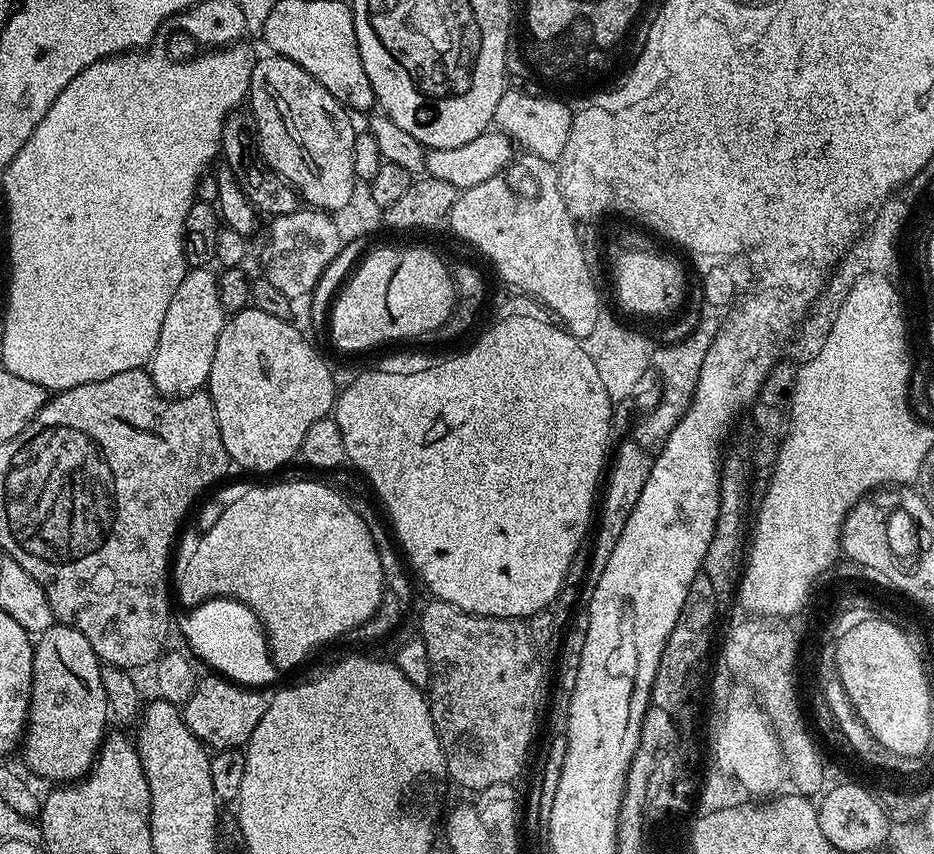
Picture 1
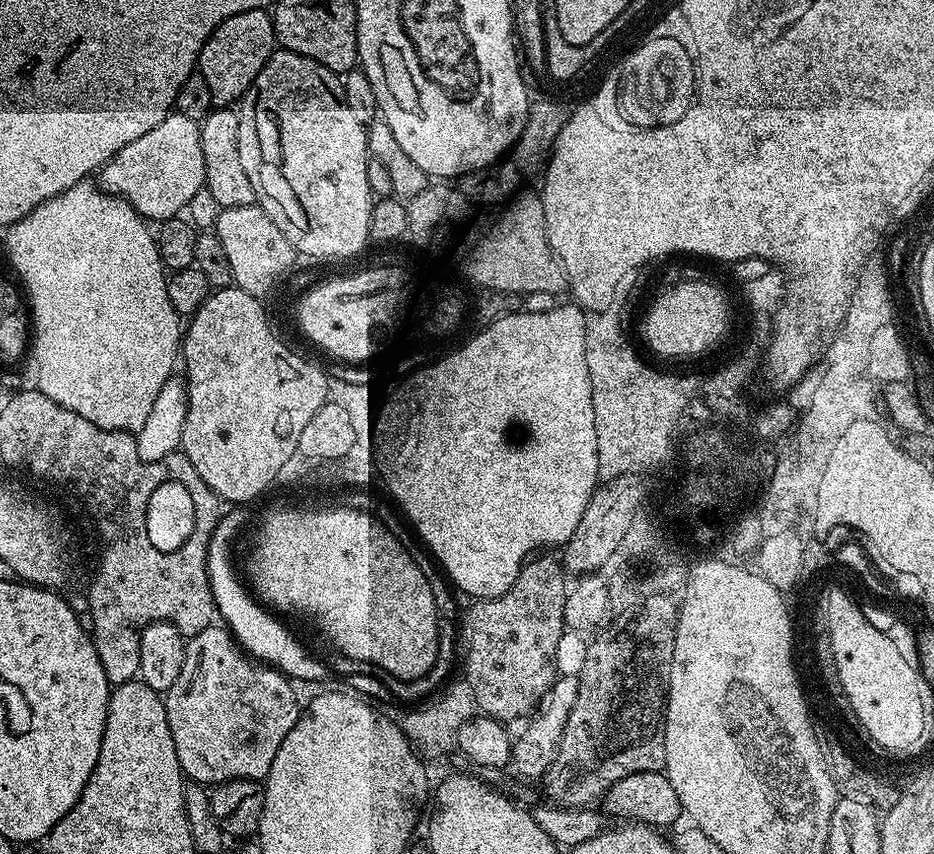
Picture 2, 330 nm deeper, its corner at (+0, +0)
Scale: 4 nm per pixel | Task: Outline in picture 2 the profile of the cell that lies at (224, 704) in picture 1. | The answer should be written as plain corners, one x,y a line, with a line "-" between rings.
219,623
194,634
185,643
182,670
163,702
181,772
189,781
205,786
217,786
234,779
262,782
268,777
270,766
274,766
278,746
282,746
286,734
294,730
302,711
291,690
291,679
249,656
228,628

